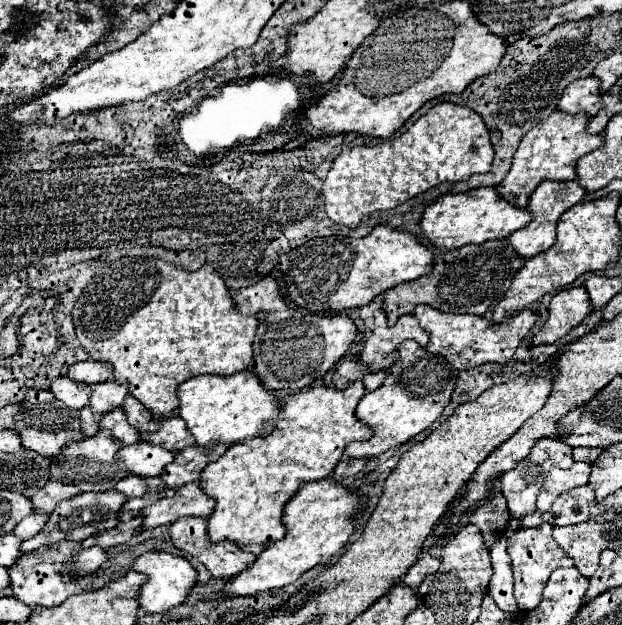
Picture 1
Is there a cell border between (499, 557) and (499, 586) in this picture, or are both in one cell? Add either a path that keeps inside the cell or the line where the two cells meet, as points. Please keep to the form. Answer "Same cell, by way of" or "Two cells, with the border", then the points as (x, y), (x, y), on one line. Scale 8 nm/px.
Same cell, by way of (500, 572)

